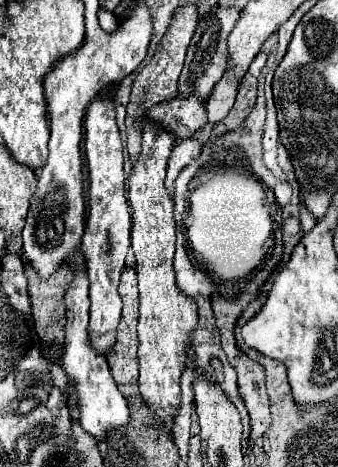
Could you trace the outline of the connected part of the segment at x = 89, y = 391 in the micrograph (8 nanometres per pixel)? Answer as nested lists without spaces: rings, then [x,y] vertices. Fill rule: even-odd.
[[[86,269],[74,273],[74,279],[66,291],[66,307],[68,307],[68,321],[66,321],[66,341],[64,341],[64,355],[60,365],[64,373],[70,377],[70,393],[66,401],[76,401],[80,405],[80,425],[92,433],[96,439],[104,439],[106,431],[118,425],[128,423],[128,405],[122,393],[118,391],[116,381],[112,379],[110,367],[106,357],[102,357],[88,339],[88,313],[90,313],[90,297],[88,297],[88,273]]]

